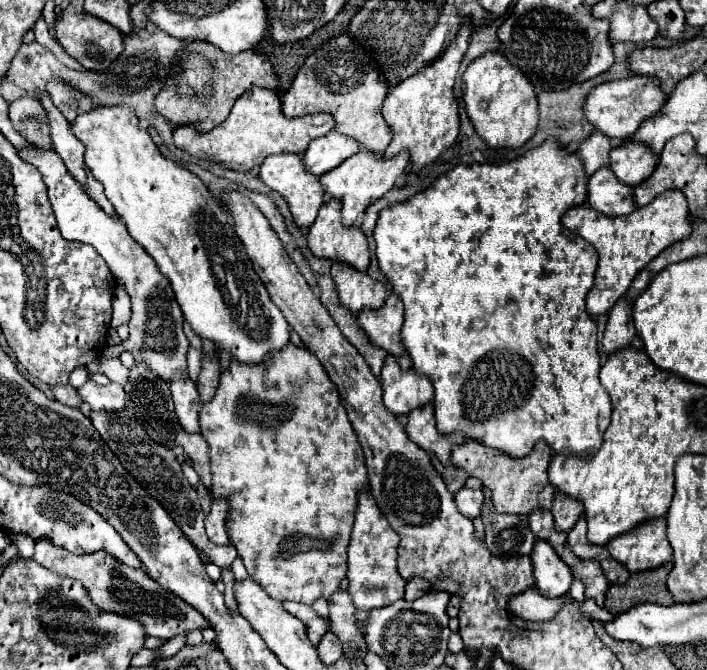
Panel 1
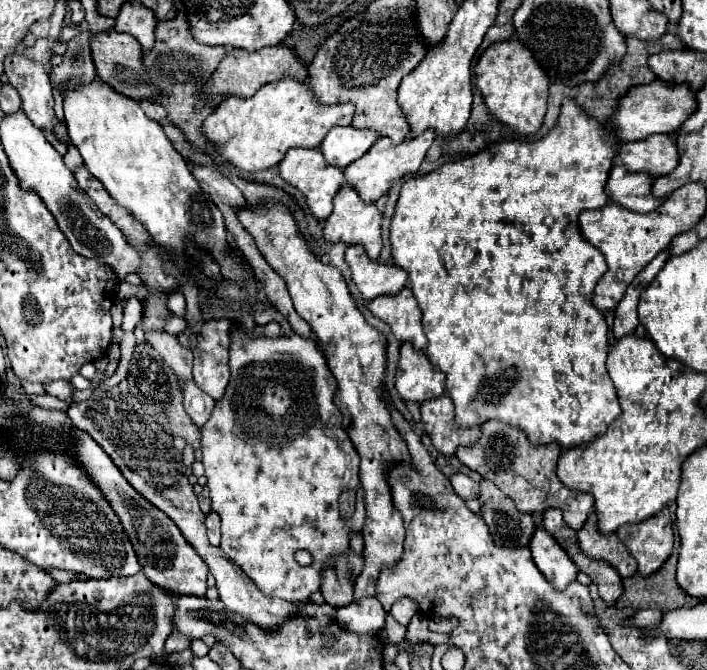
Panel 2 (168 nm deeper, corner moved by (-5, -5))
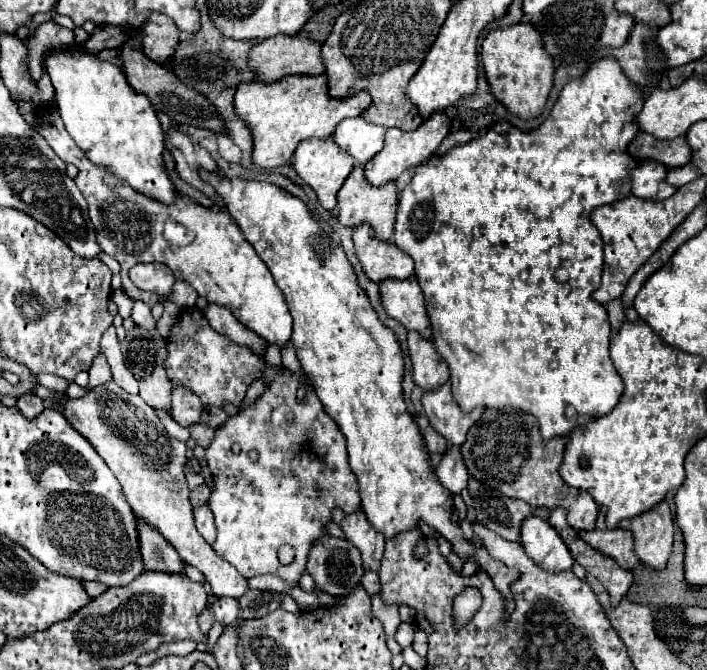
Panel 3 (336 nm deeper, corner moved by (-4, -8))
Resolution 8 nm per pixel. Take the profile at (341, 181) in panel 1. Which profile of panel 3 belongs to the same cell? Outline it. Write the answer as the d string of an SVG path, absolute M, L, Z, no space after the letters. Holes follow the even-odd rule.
M444 112L432 114L432 116L430 116L426 122L422 122L414 132L400 132L398 128L390 128L390 130L386 132L384 148L382 148L372 160L368 160L368 164L364 166L366 180L368 180L372 186L384 186L384 184L396 180L404 170L414 168L414 166L418 166L420 162L426 162L426 160L436 152L436 148L440 146L440 142L446 138L448 128L450 128L450 118L448 118Z

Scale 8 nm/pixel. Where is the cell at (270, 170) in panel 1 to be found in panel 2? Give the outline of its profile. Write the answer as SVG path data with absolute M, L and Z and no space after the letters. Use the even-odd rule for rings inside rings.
M319 147L315 149L289 149L285 159L279 163L279 171L281 177L291 183L293 187L297 187L305 197L307 203L311 207L311 213L321 221L325 217L329 217L329 213L333 211L333 197L339 191L339 187L343 185L345 177L343 177L343 169L337 169L333 165L329 165L321 153Z

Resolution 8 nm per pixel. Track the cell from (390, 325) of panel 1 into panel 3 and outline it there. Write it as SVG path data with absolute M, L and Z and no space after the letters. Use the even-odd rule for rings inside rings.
M410 276L408 280L384 280L384 282L380 282L380 300L382 300L382 306L390 318L398 320L406 330L416 330L424 340L432 340L432 328L430 328L430 322L426 316L422 290L420 290L418 280L414 276Z

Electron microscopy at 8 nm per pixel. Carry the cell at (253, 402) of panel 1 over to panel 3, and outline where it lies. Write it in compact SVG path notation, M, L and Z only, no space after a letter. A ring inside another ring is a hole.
M210 304L206 308L206 318L218 334L256 352L256 356L264 362L264 374L270 378L264 392L252 404L242 404L238 414L228 416L228 420L216 428L216 434L210 442L210 446L206 448L206 460L208 460L208 468L212 472L212 494L210 494L208 506L214 512L216 530L218 530L216 544L212 548L218 556L222 556L226 562L230 562L244 578L252 578L258 574L272 574L272 576L282 578L288 586L294 588L294 586L298 586L300 576L306 570L308 554L310 554L312 546L316 544L318 538L326 536L326 524L332 520L332 510L340 508L346 514L354 514L354 512L362 510L358 478L348 464L346 440L344 440L338 424L324 412L324 408L314 392L314 386L306 374L304 374L304 380L298 380L298 376L292 374L288 368L284 368L284 366L278 368L278 366L268 364L264 360L266 340L260 338L256 332L250 332L244 324L240 324L232 316L232 312L228 312L228 308ZM302 382L306 388L306 396L304 396L304 400L298 400L296 392ZM280 404L290 406L292 414L294 414L292 424L284 430L276 430L270 424L272 410L278 408ZM250 450L254 450L258 454L258 460L254 460L254 462L250 460ZM282 544L292 546L296 552L296 560L290 566L282 566L278 560L278 550Z

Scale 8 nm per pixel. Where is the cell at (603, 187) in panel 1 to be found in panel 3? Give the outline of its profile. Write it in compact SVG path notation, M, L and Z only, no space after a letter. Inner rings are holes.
M642 160L630 170L630 182L632 182L632 196L642 200L666 200L670 198L676 188L670 184L664 184L664 164L656 164L654 160Z

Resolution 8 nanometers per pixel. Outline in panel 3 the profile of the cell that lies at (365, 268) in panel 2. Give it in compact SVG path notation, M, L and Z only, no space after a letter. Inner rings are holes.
M360 226L354 230L354 248L356 256L362 264L362 272L368 280L380 284L388 278L406 280L414 272L414 262L408 254L398 250L396 246L376 240L372 236L372 228Z

